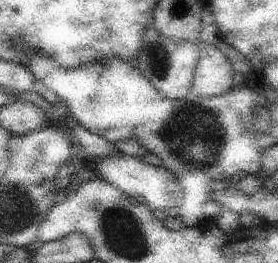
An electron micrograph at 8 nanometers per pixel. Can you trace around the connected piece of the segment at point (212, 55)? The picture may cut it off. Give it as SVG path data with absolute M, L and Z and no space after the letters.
M202 41L199 60L193 79L192 93L200 97L222 97L233 89L234 70L226 56L217 48Z

